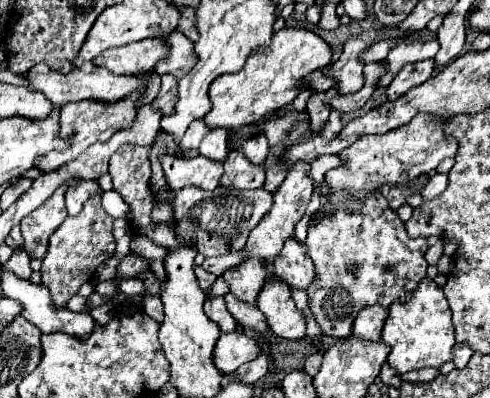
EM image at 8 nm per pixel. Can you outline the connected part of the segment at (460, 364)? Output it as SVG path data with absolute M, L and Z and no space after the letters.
M457 344L453 348L453 362L457 368L465 368L465 364L469 362L471 356L473 356L473 350L467 344Z

